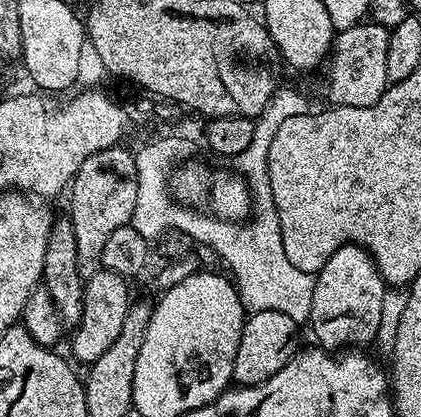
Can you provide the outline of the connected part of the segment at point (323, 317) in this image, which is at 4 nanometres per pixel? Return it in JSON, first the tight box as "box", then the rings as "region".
{"box":[309,243,385,349],"region":[[[347,243],[314,276],[313,309],[309,328],[320,348],[343,349],[346,343],[374,344],[381,325],[381,301],[385,284],[375,267],[375,261],[365,248]]]}

